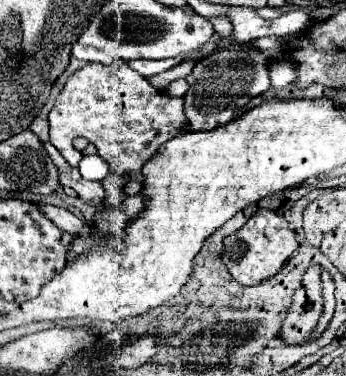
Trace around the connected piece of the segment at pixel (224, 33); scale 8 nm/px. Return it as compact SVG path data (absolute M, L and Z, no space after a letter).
M219 16L211 18L211 24L213 24L213 28L215 28L215 32L217 32L219 38L227 38L233 32L233 25L227 18L219 18Z

